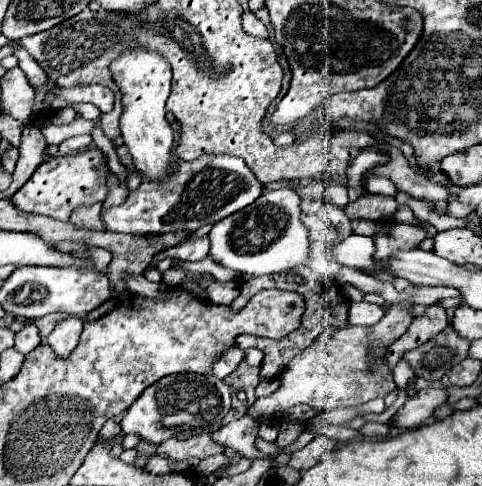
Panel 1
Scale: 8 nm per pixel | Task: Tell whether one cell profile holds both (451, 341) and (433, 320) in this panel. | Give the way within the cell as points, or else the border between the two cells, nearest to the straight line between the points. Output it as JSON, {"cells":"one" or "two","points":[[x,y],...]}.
{"cells":"two","points":[[405,356],[408,351],[423,345],[428,339],[434,338],[450,324]]}

